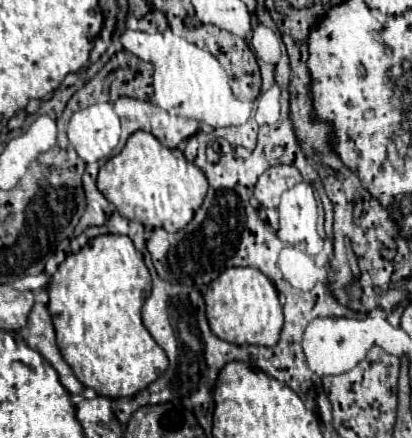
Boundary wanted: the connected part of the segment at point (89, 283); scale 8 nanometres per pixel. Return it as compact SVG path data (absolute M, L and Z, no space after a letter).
M101 235L91 239L79 253L71 253L49 281L49 313L53 317L57 345L77 379L105 397L131 397L161 377L167 367L165 351L155 343L141 321L141 307L151 293L151 275L143 255L127 235Z

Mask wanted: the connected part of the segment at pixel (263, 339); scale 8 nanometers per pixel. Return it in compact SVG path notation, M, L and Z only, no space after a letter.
M231 267L225 269L215 281L211 281L205 291L207 321L211 331L229 343L235 345L265 345L273 347L283 329L283 307L277 297L275 285L253 267Z

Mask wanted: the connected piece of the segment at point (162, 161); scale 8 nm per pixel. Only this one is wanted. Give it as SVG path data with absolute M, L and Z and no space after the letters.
M137 131L127 139L125 149L99 169L97 187L129 221L141 221L145 227L163 227L169 233L177 233L201 207L209 183L205 173L189 163L181 151L167 149L147 131Z

